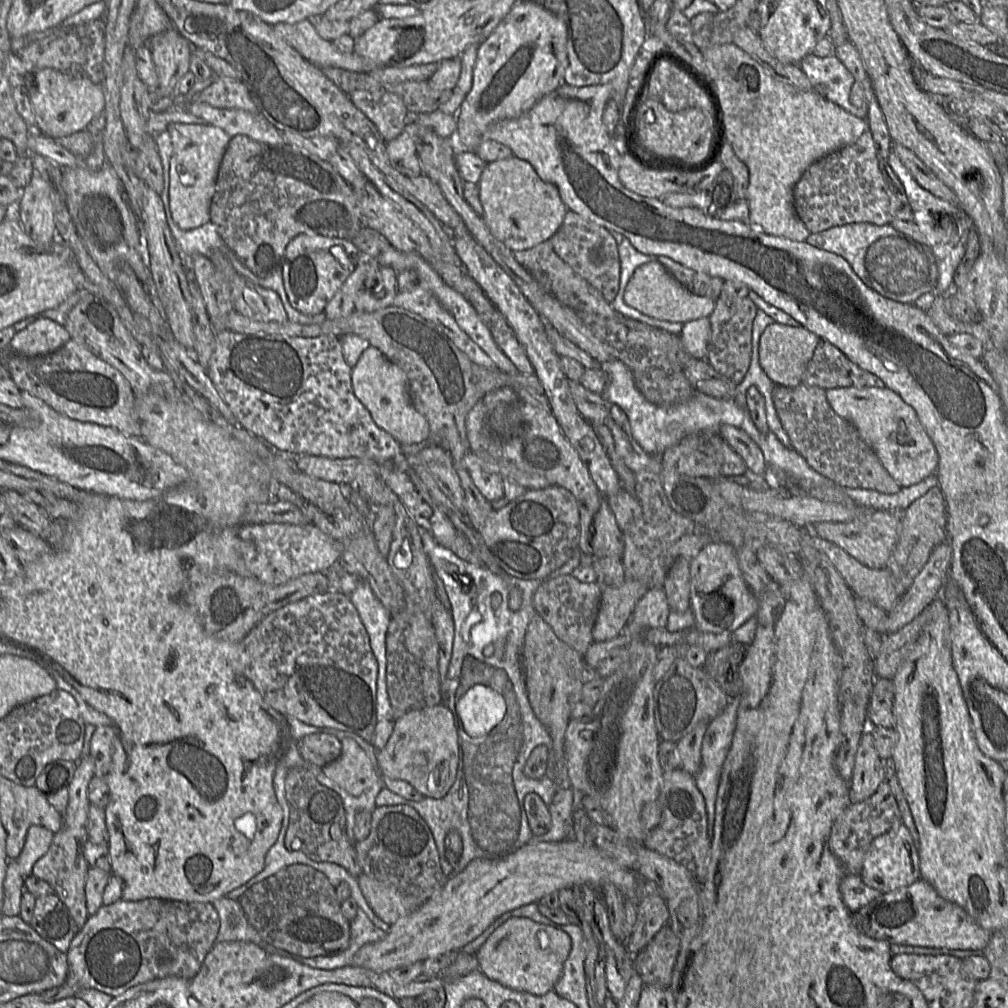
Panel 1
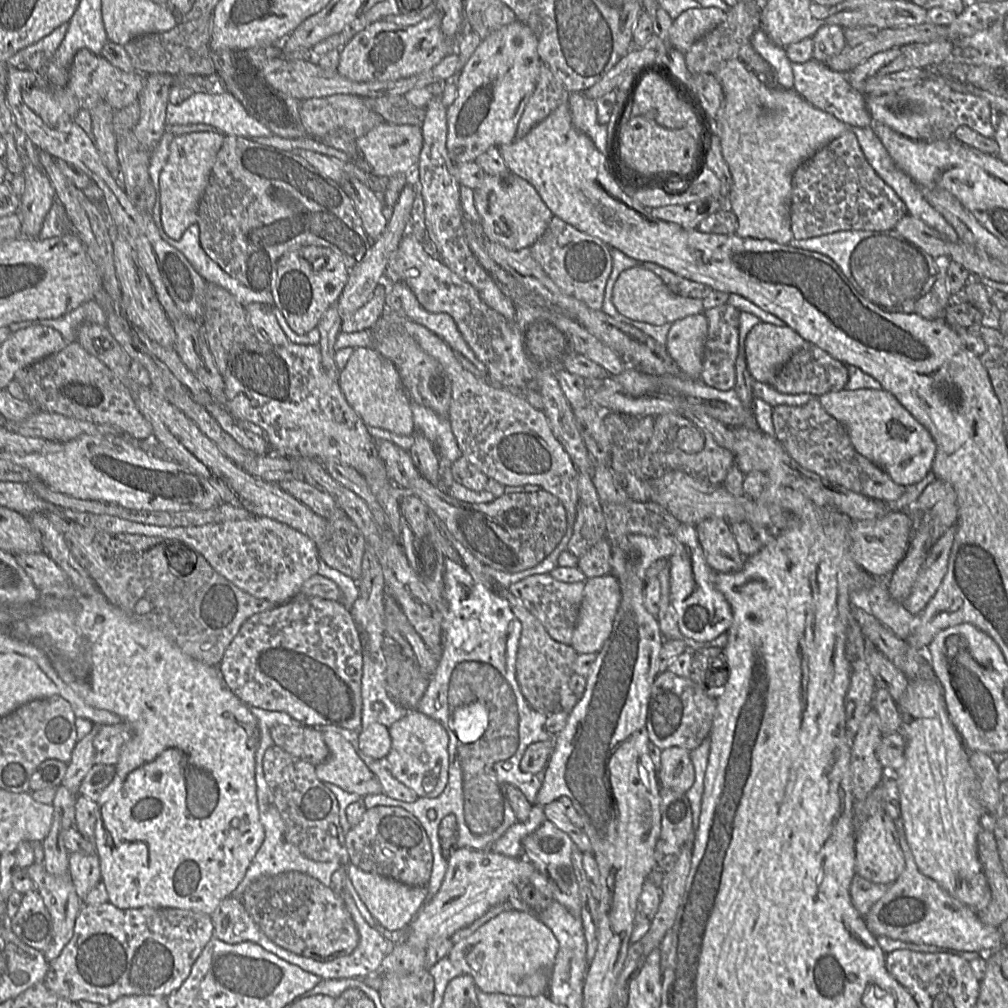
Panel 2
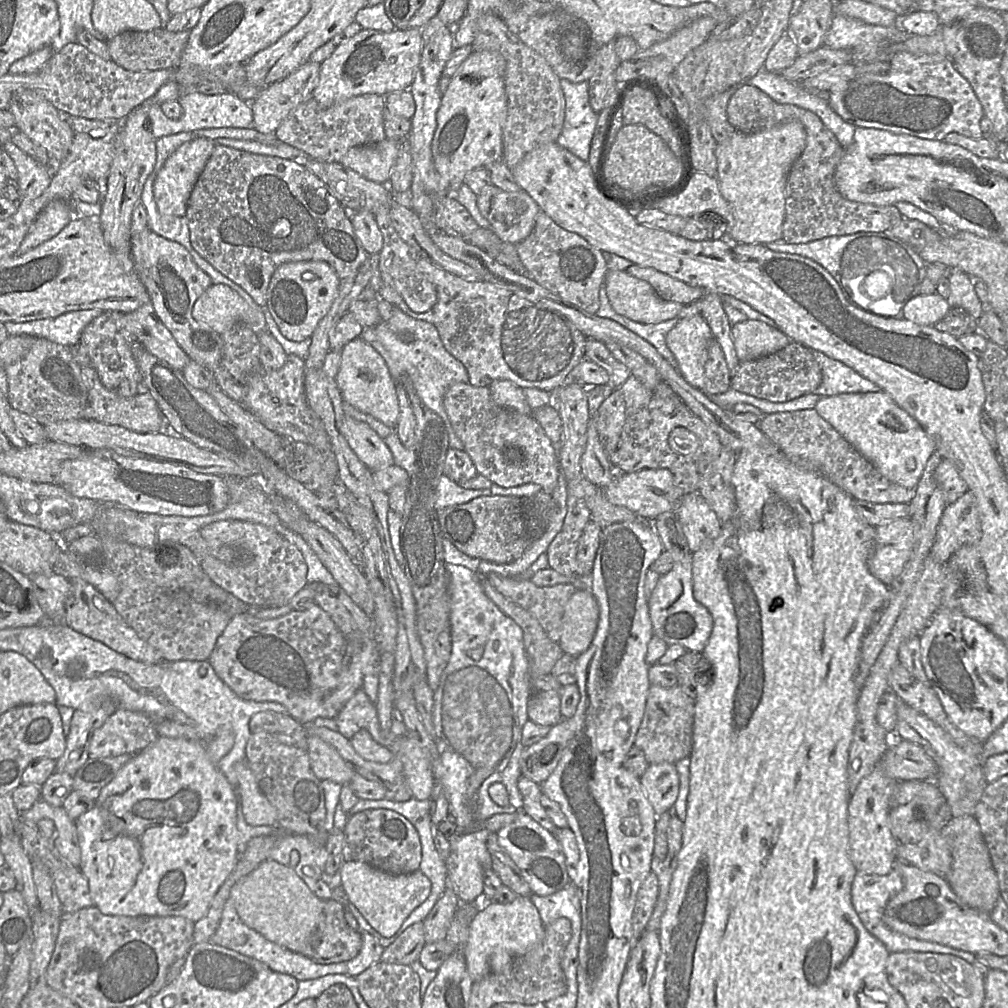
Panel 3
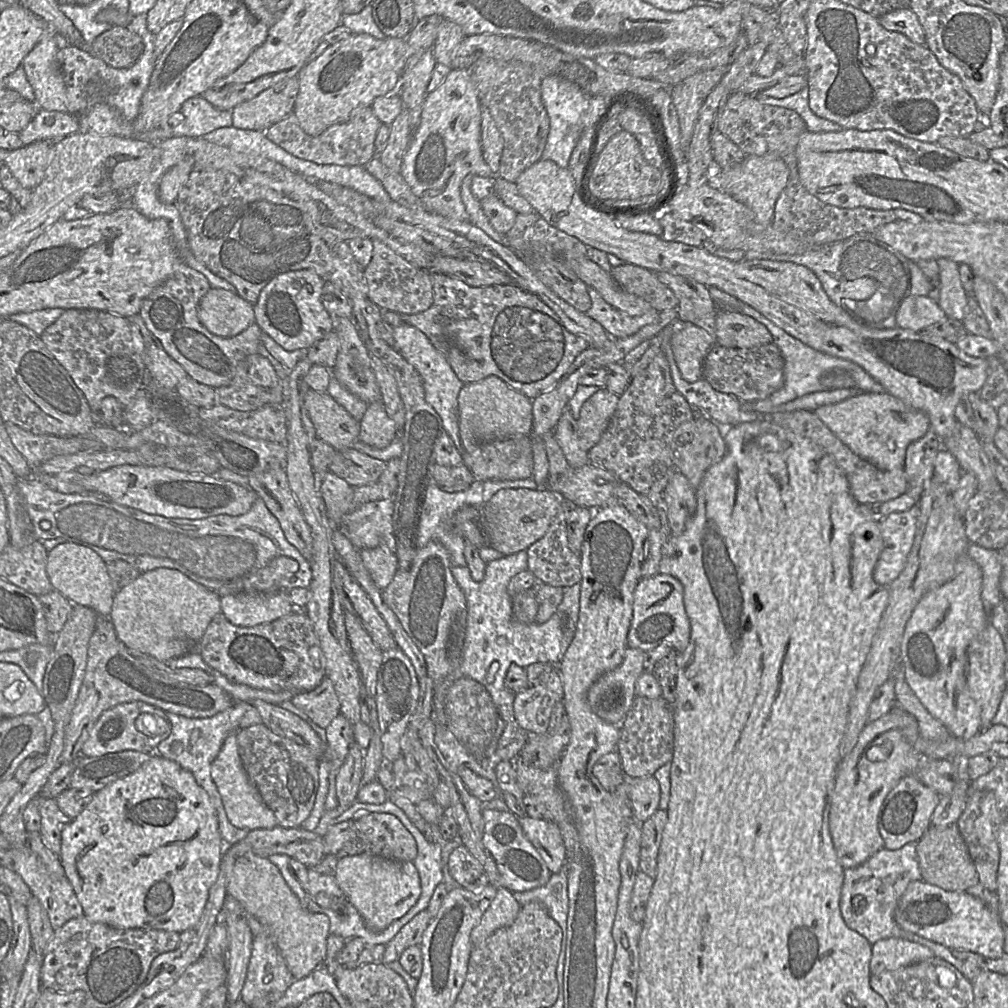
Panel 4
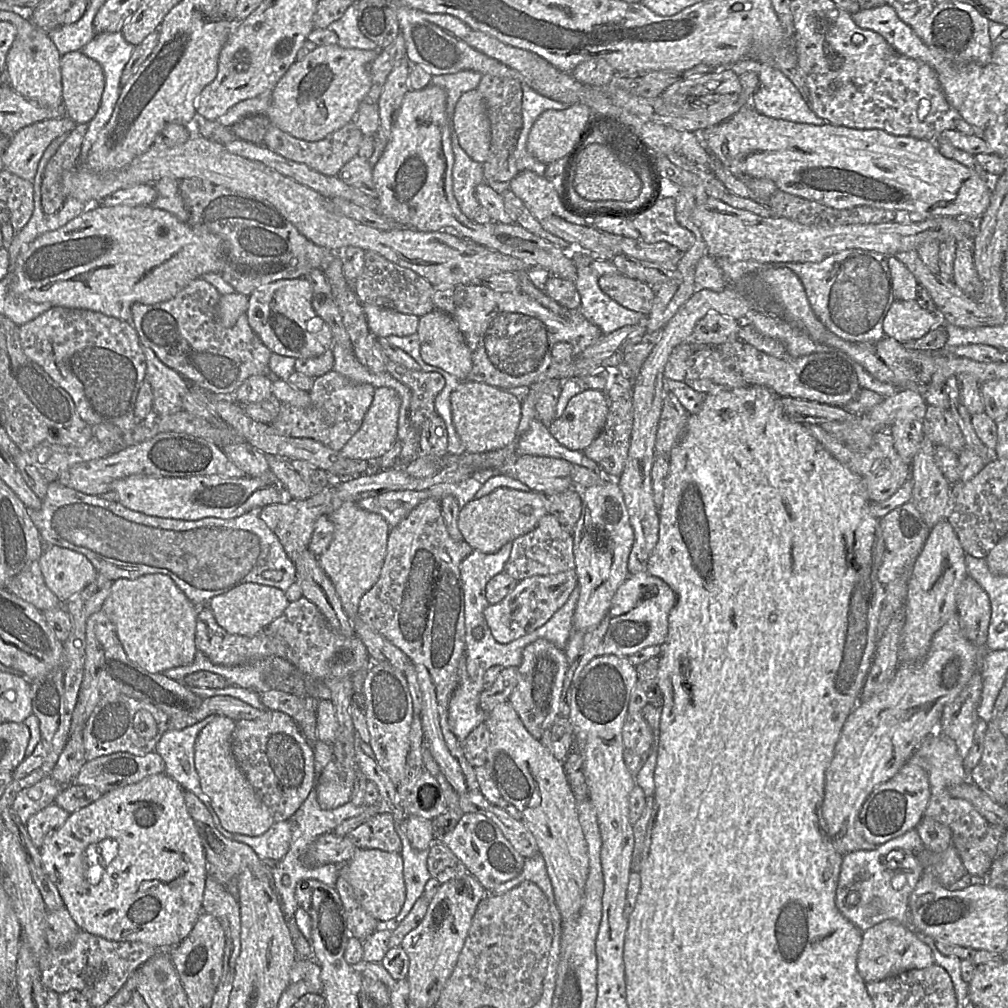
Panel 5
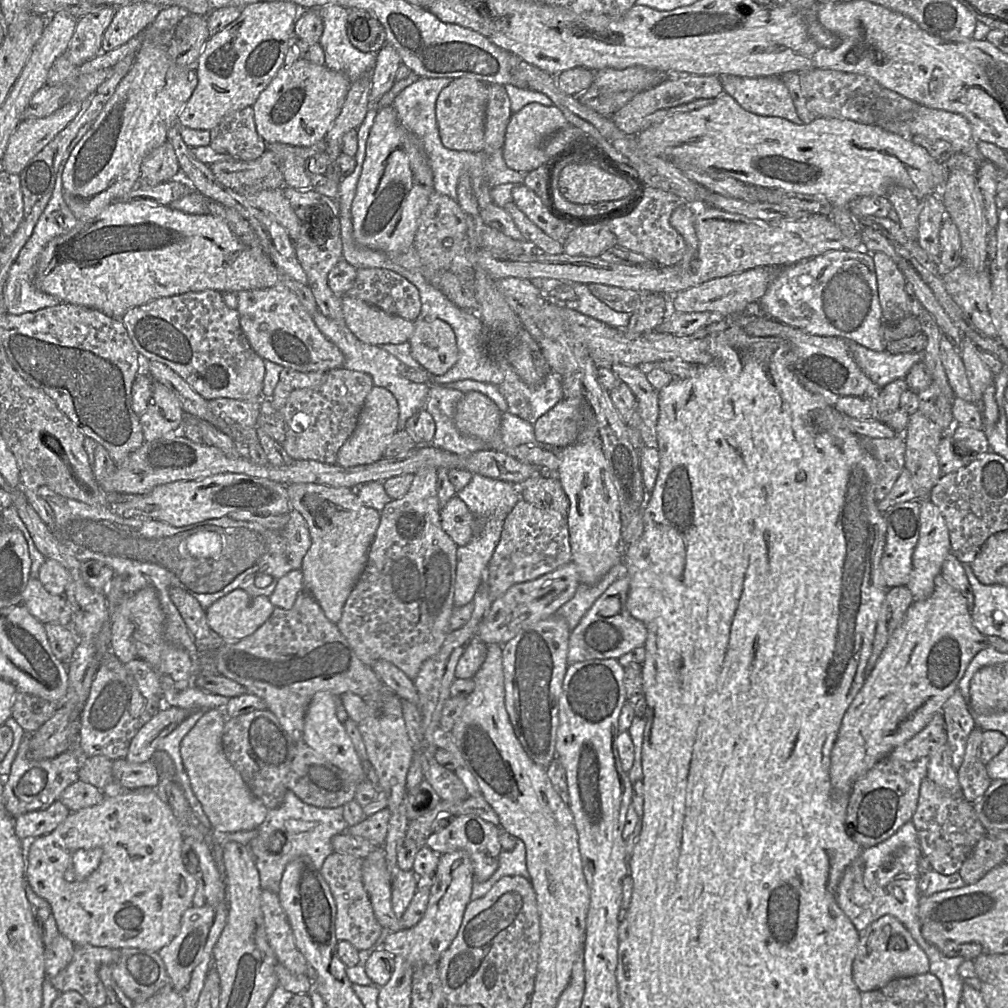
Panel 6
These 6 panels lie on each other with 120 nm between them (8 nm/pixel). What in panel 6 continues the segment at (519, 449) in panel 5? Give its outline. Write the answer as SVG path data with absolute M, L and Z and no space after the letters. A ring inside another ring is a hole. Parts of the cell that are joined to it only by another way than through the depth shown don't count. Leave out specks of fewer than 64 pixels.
M505 412L501 416L499 438L504 448L518 448L526 444L538 444L532 423Z

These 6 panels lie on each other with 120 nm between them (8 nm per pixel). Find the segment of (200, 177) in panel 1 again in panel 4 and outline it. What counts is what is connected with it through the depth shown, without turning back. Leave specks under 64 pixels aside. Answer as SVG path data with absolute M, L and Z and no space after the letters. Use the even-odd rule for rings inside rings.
M186 155L163 175L158 187L158 197L163 203L175 204L180 190L194 170L194 165L194 157Z

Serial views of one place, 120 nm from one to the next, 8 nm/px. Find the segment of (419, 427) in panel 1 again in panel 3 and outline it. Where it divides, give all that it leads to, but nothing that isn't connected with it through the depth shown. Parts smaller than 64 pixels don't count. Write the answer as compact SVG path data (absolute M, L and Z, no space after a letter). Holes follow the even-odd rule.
M359 337L352 339L340 352L341 362L336 382L343 400L386 426L394 428L399 417L397 382L391 375L385 359Z

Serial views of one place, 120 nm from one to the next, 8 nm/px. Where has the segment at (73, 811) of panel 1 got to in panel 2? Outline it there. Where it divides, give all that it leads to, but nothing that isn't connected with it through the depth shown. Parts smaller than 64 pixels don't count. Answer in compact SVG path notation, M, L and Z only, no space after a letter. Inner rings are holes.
M94 724L91 731L77 742L62 784L78 796L80 785L94 763L93 739L104 724ZM33 863L26 869L33 880L36 892L43 898L53 922L53 939L43 954L51 963L71 940L82 900L69 873L53 875L42 863Z

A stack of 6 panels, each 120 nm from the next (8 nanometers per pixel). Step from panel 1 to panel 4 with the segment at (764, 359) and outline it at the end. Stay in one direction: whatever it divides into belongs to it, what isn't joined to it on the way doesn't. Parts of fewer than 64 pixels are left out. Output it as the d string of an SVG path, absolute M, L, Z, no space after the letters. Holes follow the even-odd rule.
M738 310L719 311L715 322L713 345L727 348L754 348L772 344L767 328Z

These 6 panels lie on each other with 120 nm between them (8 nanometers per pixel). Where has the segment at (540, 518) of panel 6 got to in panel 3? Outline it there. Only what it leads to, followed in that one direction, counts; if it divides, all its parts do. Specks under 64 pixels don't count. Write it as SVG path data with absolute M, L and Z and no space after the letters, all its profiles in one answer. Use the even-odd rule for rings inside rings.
M568 495L567 513L562 528L546 551L549 568L564 576L578 577L579 540L585 526L591 520L585 502Z

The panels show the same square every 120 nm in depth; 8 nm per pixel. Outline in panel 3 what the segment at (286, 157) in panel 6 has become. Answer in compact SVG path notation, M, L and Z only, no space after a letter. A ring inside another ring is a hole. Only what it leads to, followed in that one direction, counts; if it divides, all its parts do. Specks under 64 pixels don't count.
M377 94L355 96L322 108L310 98L294 108L275 131L276 138L304 151L309 157L324 162L341 162L354 146L380 142L385 139L385 97Z

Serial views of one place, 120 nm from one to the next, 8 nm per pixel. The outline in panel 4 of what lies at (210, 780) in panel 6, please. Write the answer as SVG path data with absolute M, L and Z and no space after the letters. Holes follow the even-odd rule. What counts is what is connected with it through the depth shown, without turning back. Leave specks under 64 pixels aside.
M238 732L231 733L225 739L219 754L211 766L211 776L221 796L226 815L232 825L249 831L277 827L279 823L274 812L265 803L243 766L237 741Z

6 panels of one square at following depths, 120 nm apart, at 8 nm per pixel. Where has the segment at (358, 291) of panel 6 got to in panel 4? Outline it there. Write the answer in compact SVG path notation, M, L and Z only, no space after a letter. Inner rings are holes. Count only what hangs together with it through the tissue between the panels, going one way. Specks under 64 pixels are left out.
M375 240L373 243L371 261L364 269L371 301L382 310L396 311L400 314L416 314L429 309L434 301L429 273L396 254L383 242Z

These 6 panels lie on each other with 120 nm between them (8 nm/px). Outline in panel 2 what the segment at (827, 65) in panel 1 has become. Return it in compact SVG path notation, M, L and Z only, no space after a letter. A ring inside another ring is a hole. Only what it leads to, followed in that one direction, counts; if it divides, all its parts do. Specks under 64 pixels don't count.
M812 59L804 63L792 63L794 90L815 107L823 110L849 127L871 127L874 122L866 108L864 94L856 91L846 73L830 69L825 63Z

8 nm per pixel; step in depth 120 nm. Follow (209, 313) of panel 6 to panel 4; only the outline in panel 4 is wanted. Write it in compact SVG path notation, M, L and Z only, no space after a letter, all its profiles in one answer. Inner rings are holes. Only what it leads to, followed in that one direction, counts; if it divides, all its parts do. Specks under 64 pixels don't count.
M180 262L177 270L143 300L139 315L151 334L160 341L167 354L185 369L189 377L217 389L231 383L239 366L247 364L250 366L250 357L258 354L262 345L262 331L256 323L253 323L240 334L229 338L211 333L198 318L199 302L210 288L211 285L203 274L192 269L185 262Z

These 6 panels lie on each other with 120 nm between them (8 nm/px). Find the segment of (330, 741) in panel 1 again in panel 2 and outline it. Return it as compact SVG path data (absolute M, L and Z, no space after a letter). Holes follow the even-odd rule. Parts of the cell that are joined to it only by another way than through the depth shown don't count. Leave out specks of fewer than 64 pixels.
M278 724L270 729L275 745L289 754L317 766L329 756L322 731L304 724Z

